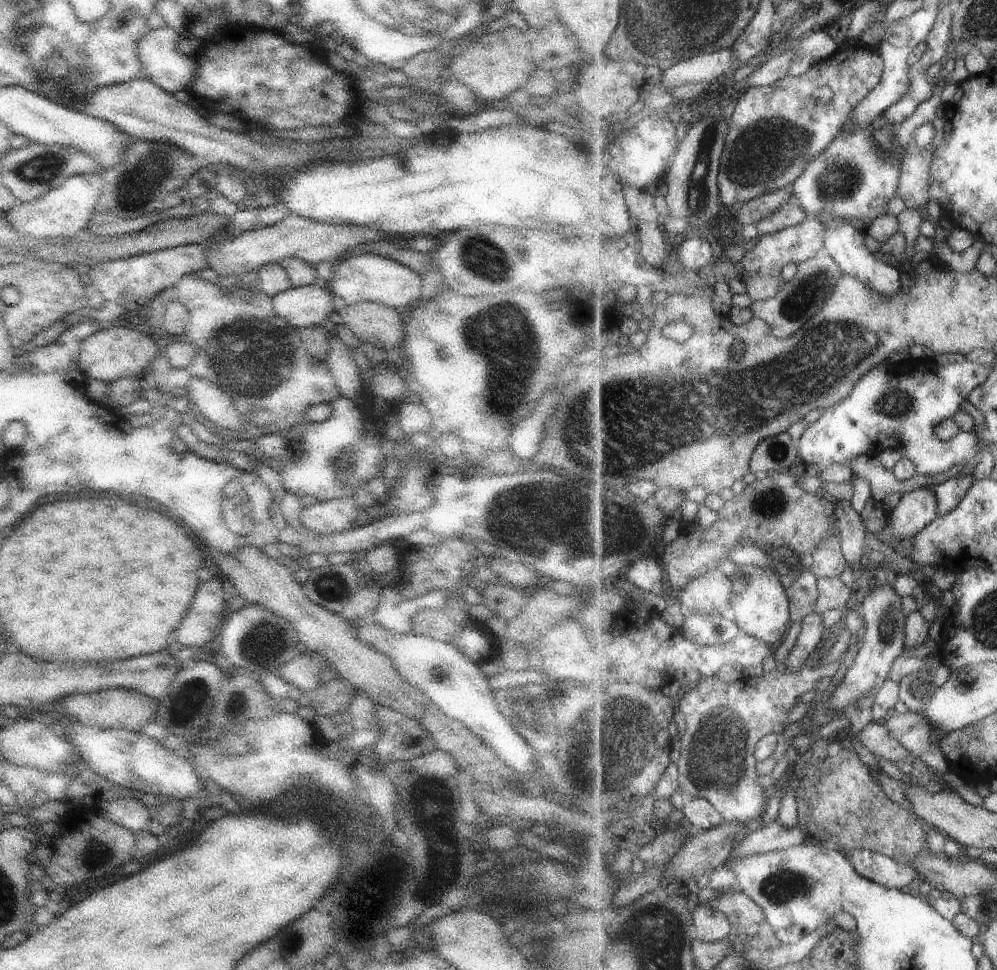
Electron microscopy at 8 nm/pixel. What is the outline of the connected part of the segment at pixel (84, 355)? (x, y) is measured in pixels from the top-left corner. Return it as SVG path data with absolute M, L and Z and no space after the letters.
M110 325L97 329L81 343L78 354L78 369L89 379L97 379L111 384L115 379L137 378L143 372L150 371L152 362L157 358L158 349L151 336L143 334L136 328L112 327Z

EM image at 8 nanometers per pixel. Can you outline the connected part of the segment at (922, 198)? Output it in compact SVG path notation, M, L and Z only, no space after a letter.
M909 148L904 154L898 195L909 209L924 211L929 204L931 180L930 167L934 151L927 148Z

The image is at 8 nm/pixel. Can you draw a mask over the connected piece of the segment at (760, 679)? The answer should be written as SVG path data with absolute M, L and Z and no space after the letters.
M844 657L830 665L801 667L794 673L783 673L774 669L756 676L746 672L733 682L723 682L714 676L694 678L691 686L681 693L678 706L678 710L684 715L685 732L676 763L680 770L680 790L685 799L695 796L707 799L723 815L724 822L740 822L746 830L759 826L771 791L761 788L757 783L758 760L754 752L758 742L769 733L781 734L789 726L787 714L797 703L798 696L809 692L824 676L833 676L843 660Z

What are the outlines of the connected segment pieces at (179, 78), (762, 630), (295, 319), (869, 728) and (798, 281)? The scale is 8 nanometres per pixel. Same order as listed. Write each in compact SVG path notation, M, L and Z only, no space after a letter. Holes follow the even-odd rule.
M166 26L149 29L149 32L139 41L138 59L143 77L149 79L155 86L161 87L167 94L188 97L190 84L196 71L196 62L179 50L180 37L181 33Z
M737 565L737 572L731 576L734 584L734 596L730 602L729 615L744 633L761 639L772 646L777 646L785 639L792 624L790 596L779 580L780 575L771 572L771 569L745 565ZM740 573L745 574L748 581L739 582L738 575Z
M311 283L291 287L270 297L273 312L293 328L321 325L333 312L334 295Z
M879 722L868 724L858 735L858 742L859 751L873 759L885 758L894 763L913 756L891 736L888 728Z
M813 257L802 262L792 271L792 277L785 283L775 296L762 301L754 301L750 306L753 316L770 324L774 335L780 339L786 339L798 330L801 330L814 317L834 290L838 277L844 274L844 270L833 270L833 257Z

